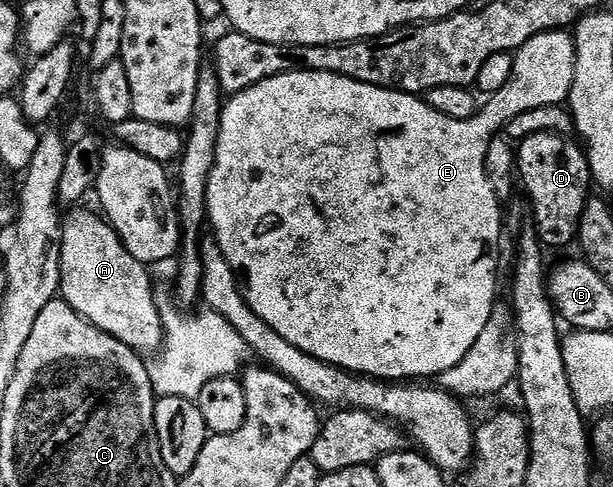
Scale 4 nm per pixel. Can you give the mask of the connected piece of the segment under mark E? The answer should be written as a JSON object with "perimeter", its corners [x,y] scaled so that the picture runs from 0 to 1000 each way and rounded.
{"perimeter":[[[909,62],[866,74],[852,97],[842,101],[835,125],[838,127],[838,144],[832,144],[832,160],[825,166],[825,177],[819,177],[819,185],[812,185],[804,197],[794,199],[777,238],[765,246],[728,242],[728,234],[715,234],[715,226],[708,226],[684,195],[670,189],[649,189],[644,181],[618,181],[608,172],[592,172],[582,164],[537,148],[499,146],[454,152],[447,160],[434,160],[427,168],[395,185],[387,197],[370,199],[359,244],[359,265],[356,267],[356,308],[349,324],[349,349],[343,349],[343,374],[336,390],[339,460],[343,468],[352,474],[349,478],[352,501],[362,513],[369,538],[375,538],[375,546],[392,579],[392,593],[398,598],[398,616],[408,628],[408,637],[414,637],[414,645],[421,645],[421,653],[427,653],[427,661],[434,661],[434,669],[454,678],[454,686],[460,686],[460,694],[467,694],[467,702],[473,702],[473,710],[486,710],[486,719],[493,719],[525,743],[543,747],[546,756],[558,756],[563,764],[628,784],[679,784],[684,782],[679,780],[684,772],[716,776],[728,760],[747,752],[747,743],[754,743],[754,735],[760,735],[760,727],[767,727],[767,710],[773,710],[773,702],[780,702],[786,678],[793,678],[793,661],[799,661],[803,643],[811,630],[809,532],[816,526],[816,468],[819,476],[816,427],[819,427],[819,415],[806,398],[806,390],[799,382],[799,366],[793,357],[793,308],[799,300],[799,292],[811,285],[812,275],[827,265],[832,248],[845,242],[845,234],[858,234],[858,226],[878,226],[891,218],[914,218],[925,207],[930,185],[936,177],[936,144],[940,142],[940,84],[935,68],[927,62]]]}

